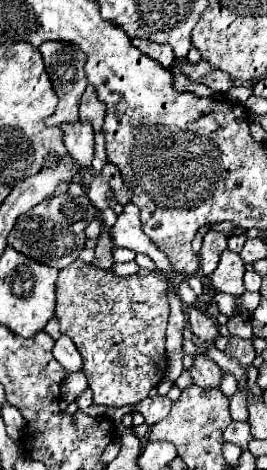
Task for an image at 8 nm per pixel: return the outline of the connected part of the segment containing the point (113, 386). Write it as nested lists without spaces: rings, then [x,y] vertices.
[[[82,259],[60,271],[56,279],[56,317],[62,335],[74,341],[84,359],[84,373],[98,405],[140,403],[166,377],[166,323],[170,315],[166,287],[166,273],[118,277],[110,269],[94,267]]]

